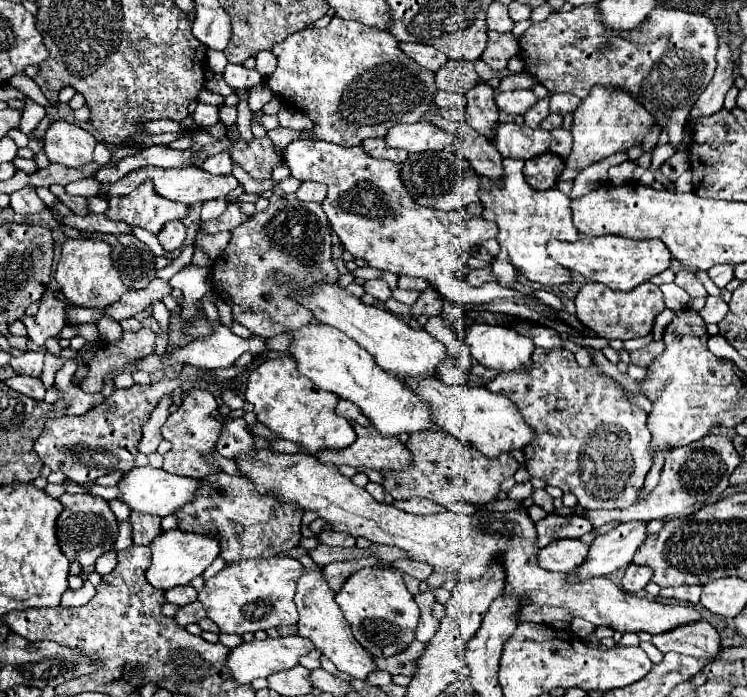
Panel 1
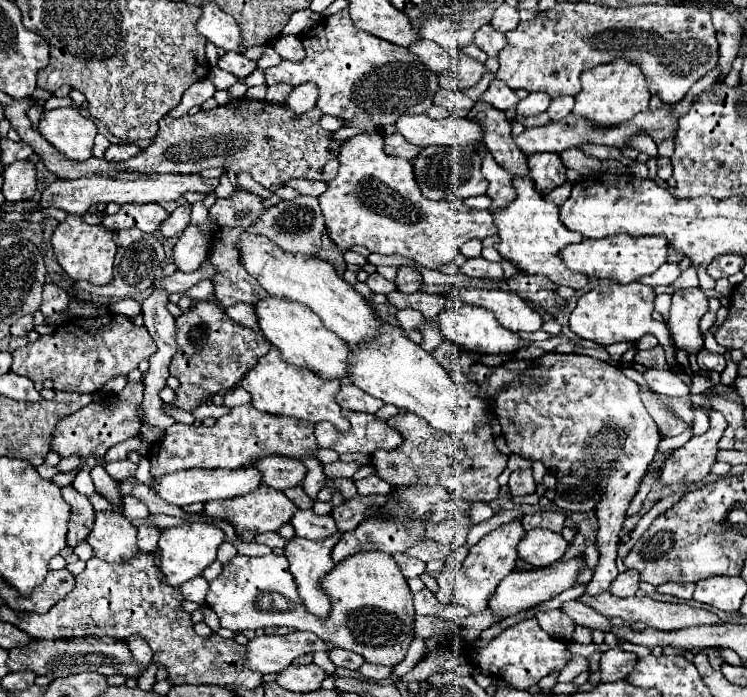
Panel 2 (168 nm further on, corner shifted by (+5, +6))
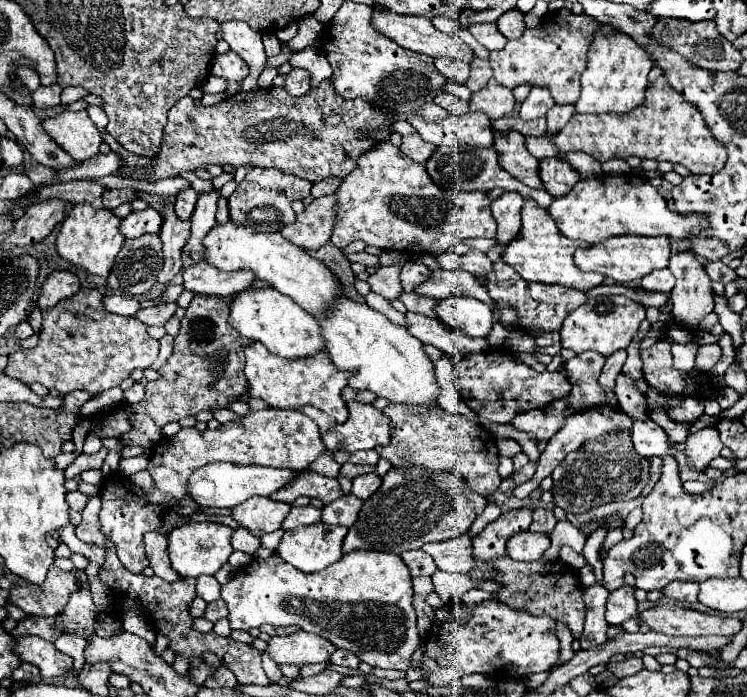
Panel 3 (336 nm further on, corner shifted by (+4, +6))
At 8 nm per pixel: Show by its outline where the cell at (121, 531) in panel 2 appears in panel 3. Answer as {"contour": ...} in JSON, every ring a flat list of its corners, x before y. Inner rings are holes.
{"contour":[[258,410,242,416,238,422,228,422,218,430,196,430,196,428,182,428,176,436,172,436,166,444,158,444,150,456,150,476,154,486,150,492,144,492,136,485,131,484,128,478,110,474,104,478,100,499,102,502,99,513,101,531,116,544,116,552,120,562,134,574,140,574,148,566,148,558,144,552,144,534,150,530,160,530,162,516,170,508,170,502,180,502,188,498,188,476,206,466,210,462,234,462,234,464,260,464,260,466,276,466,276,468,292,468,292,470,306,470,310,462,314,462,324,452,324,442,320,438,318,426,312,418,300,414,298,410]]}

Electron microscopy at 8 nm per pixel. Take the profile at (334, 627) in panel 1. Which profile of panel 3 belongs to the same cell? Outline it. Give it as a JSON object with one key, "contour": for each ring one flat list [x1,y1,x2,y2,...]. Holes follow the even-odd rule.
{"contour":[[310,524,286,530,276,552,302,572,320,572,342,556,342,540,348,528]]}

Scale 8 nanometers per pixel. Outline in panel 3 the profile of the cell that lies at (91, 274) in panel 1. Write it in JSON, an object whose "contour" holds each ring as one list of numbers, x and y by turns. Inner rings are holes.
{"contour":[[88,202,74,204,68,218,62,222,60,234,56,238,56,250,64,260,84,268,88,274,106,278,110,274,110,268,112,268,124,240,126,240,124,234,120,232,120,222,122,222,122,218,116,216,108,208,94,210,92,204,88,204]]}

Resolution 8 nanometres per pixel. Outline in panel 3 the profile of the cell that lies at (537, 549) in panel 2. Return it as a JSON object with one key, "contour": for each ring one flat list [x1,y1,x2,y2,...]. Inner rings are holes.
{"contour":[[528,530,528,532,520,532,520,534,512,536,508,540,506,548,508,548,510,558,532,562,532,560,540,560,542,554,550,548,550,538]]}

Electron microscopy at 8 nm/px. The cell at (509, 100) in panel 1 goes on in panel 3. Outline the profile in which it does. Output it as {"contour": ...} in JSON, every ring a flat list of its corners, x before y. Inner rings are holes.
{"contour":[[490,80,486,88,472,92,470,96,470,112,482,110,490,120,510,116,514,110,514,94,510,88,498,84,496,80]]}

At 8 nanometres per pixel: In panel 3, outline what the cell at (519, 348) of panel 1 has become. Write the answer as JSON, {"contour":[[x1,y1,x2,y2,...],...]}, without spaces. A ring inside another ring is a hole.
{"contour":[[450,296,436,304,438,320,472,338,488,336,494,324,492,308,470,296]]}

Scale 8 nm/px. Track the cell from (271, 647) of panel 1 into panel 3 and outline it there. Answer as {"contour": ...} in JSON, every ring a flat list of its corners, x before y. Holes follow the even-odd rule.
{"contour":[[298,630,290,636,274,636,266,652,276,664,328,664,336,646,318,634]]}

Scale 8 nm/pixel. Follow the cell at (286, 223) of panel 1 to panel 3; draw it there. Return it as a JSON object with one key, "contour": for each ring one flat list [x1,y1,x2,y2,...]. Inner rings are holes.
{"contour":[[334,194,316,198,306,206,306,212,298,214,294,224,282,228,282,236,304,250,324,246,336,224,336,204,338,200]]}

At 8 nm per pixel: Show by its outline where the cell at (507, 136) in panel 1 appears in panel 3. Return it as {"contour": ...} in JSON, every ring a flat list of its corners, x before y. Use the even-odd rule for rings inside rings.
{"contour":[[664,76,656,78,648,84,644,104,626,114,575,113,572,120,552,136,562,154,570,150,582,150,596,158,598,162,606,162,612,158,652,158,666,160,672,164,686,166,692,174,716,174,724,168,728,152,726,148,712,136,708,126,704,124,702,114,694,104,688,104]]}

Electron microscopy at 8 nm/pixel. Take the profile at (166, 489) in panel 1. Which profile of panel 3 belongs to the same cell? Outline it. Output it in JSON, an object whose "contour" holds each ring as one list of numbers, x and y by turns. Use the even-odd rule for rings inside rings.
{"contour":[[214,462,208,466,198,468,188,482,188,492,192,500,200,506,214,506,214,508,234,508,252,496,270,496,272,492,284,488,298,472,284,470,284,468,270,468,270,466,238,466,228,462]]}

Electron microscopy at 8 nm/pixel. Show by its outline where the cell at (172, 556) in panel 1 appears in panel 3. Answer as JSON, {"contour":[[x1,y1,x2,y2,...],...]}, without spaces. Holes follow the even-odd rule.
{"contour":[[196,522,196,524,186,524,182,528,176,528,168,536,168,554,172,560,172,568,184,578,216,574,228,562,228,556,234,552,230,544,232,532,234,532,232,528,216,522]]}

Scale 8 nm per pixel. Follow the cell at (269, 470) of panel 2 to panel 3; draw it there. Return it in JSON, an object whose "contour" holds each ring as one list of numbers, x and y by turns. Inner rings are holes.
{"contour":[[302,472,290,482,290,486,284,486,282,490,274,492,270,498,282,502,282,500,296,500,298,496,320,498,324,504,328,504,344,496,344,492,336,478,326,478,316,472]]}

